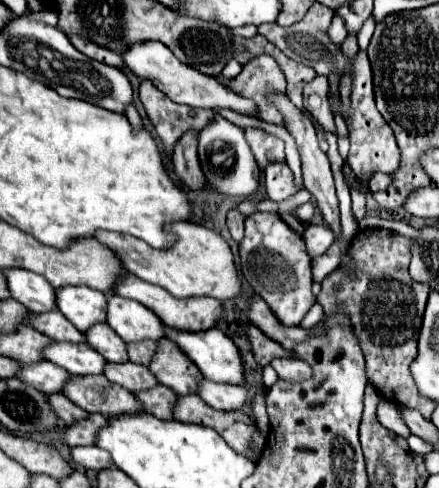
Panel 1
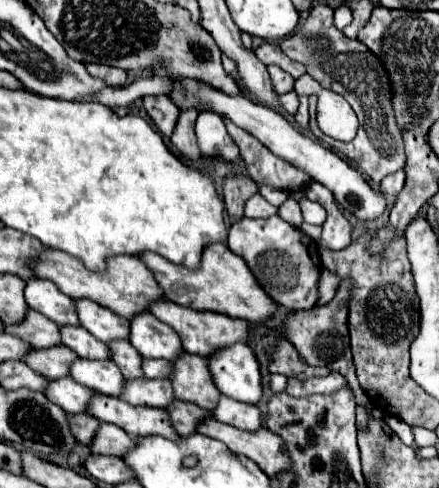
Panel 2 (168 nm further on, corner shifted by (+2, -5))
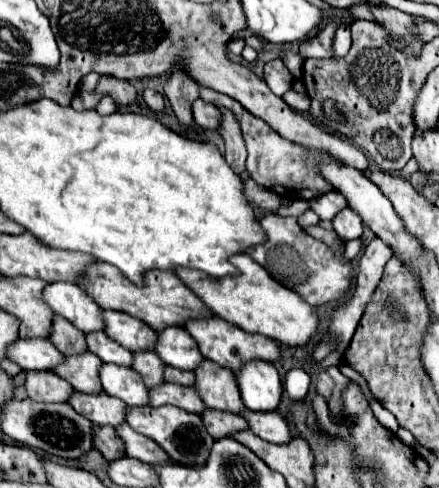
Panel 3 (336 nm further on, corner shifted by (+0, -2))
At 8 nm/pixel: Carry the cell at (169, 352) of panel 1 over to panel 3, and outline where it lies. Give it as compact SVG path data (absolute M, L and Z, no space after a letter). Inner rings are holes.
M204 360L196 368L196 384L194 388L200 392L204 404L214 410L228 410L240 414L244 410L244 402L240 400L240 388L230 370L220 368L212 360Z

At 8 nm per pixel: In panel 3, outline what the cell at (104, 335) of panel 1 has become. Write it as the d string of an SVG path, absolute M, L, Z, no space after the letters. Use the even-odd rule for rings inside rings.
M134 352L134 366L138 374L142 374L148 388L164 384L164 368L166 364L160 362L156 352Z

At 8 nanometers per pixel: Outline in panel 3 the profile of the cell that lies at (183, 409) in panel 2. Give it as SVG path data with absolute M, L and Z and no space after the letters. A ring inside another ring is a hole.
M208 408L202 414L202 420L204 420L204 426L208 428L208 434L214 440L220 440L224 436L232 436L236 432L248 430L248 422L242 416L232 414L232 412L222 412L222 410L210 410Z

